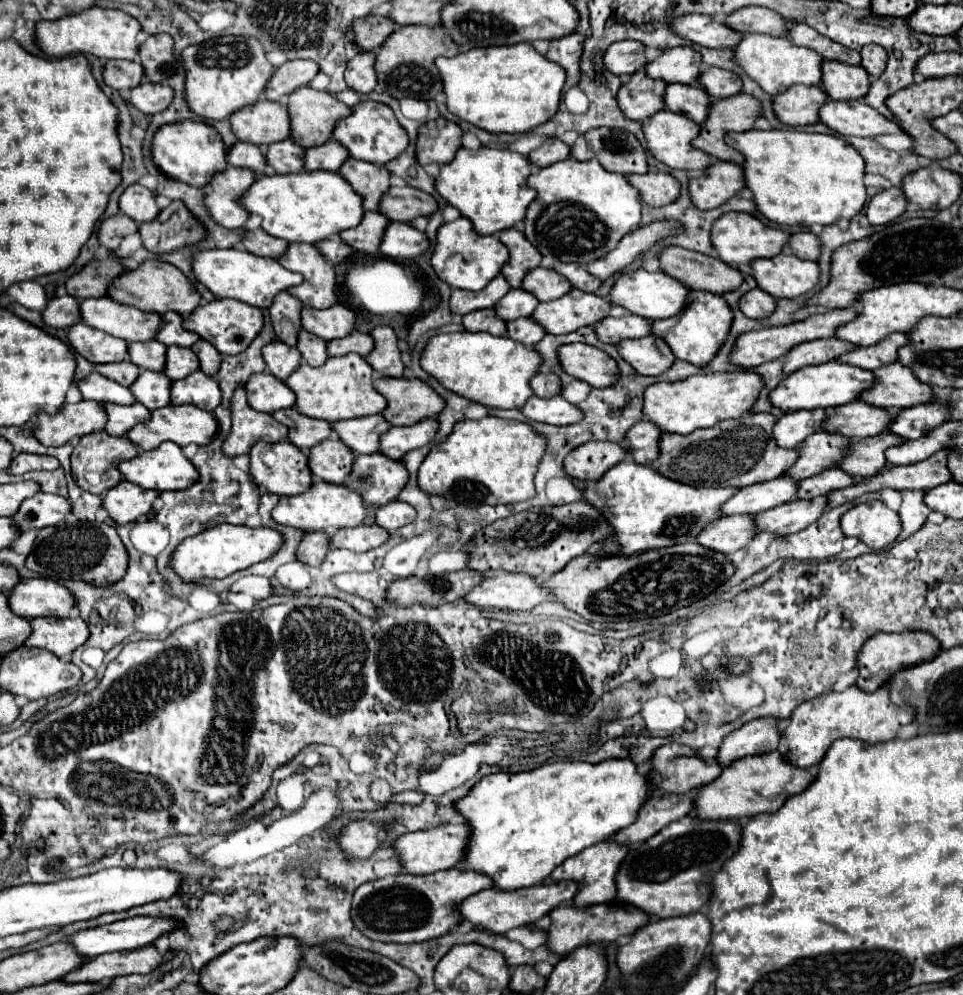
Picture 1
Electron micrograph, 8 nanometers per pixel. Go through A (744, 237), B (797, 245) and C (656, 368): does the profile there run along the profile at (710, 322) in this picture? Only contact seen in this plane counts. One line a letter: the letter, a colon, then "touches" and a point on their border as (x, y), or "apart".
A: apart
B: apart
C: touches (666, 343)

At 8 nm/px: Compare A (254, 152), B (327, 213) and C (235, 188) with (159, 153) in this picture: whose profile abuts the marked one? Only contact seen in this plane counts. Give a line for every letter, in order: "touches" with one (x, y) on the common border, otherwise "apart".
A: touches (225, 157)
B: apart
C: touches (214, 174)

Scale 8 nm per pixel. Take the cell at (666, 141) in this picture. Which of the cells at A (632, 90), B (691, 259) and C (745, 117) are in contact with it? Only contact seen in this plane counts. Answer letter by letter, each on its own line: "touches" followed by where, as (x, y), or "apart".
A: touches (653, 115)
B: apart
C: touches (698, 148)

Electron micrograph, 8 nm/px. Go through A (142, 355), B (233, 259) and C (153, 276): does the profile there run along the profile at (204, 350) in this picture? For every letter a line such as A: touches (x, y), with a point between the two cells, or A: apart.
A: apart
B: apart
C: apart

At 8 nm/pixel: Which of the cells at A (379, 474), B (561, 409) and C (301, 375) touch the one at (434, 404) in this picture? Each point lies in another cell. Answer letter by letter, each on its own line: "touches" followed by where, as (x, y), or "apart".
A: apart
B: apart
C: touches (380, 394)

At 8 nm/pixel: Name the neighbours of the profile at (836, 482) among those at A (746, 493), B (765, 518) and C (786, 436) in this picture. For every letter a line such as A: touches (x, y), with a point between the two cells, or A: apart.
A: touches (796, 490)
B: touches (810, 498)
C: apart

